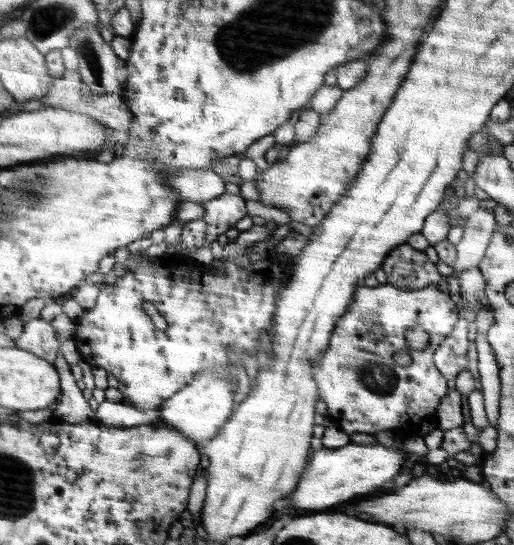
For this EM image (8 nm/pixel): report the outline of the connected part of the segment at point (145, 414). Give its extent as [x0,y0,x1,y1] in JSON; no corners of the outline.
[95,399,159,428]

